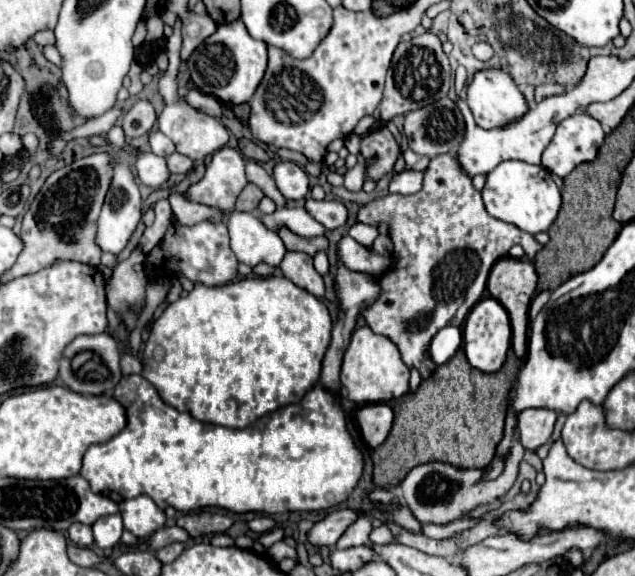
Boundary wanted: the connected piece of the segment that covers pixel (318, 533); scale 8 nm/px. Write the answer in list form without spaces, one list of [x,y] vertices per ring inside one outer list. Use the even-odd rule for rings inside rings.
[[[335,509],[325,519],[313,525],[309,531],[309,541],[313,545],[329,545],[333,547],[335,541],[345,533],[345,529],[357,521],[355,509]]]

